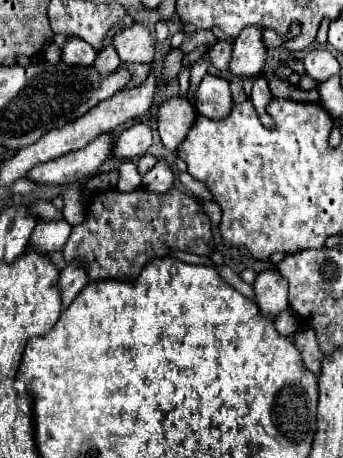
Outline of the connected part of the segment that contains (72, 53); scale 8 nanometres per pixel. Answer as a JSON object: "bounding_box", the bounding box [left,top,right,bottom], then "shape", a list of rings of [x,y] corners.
{"bounding_box":[62,39,96,67],"shape":[[[68,39],[62,47],[62,61],[68,65],[86,65],[92,67],[96,61],[96,51],[82,39]]]}

